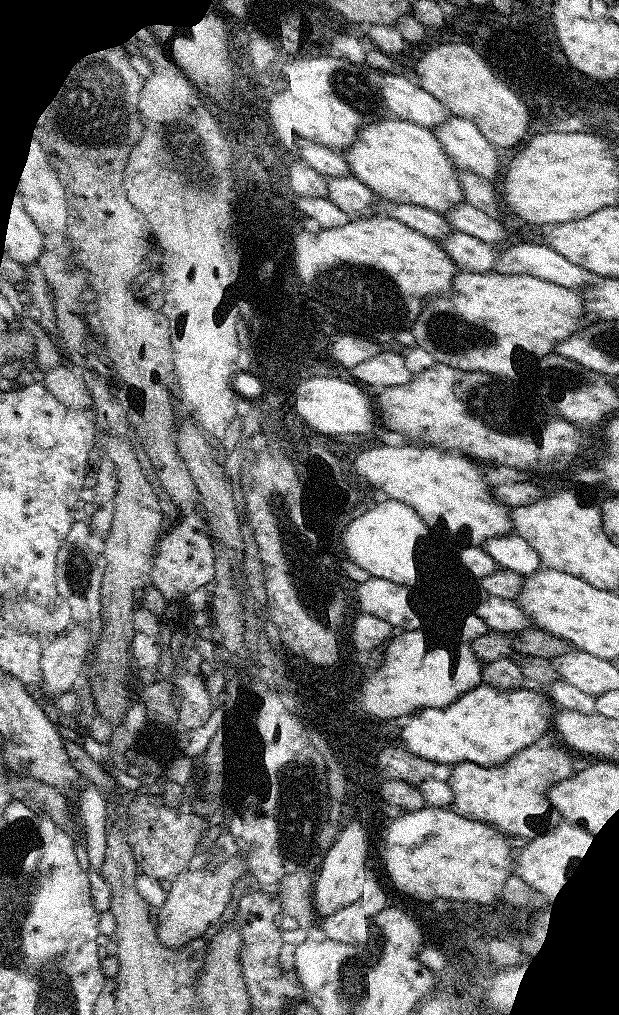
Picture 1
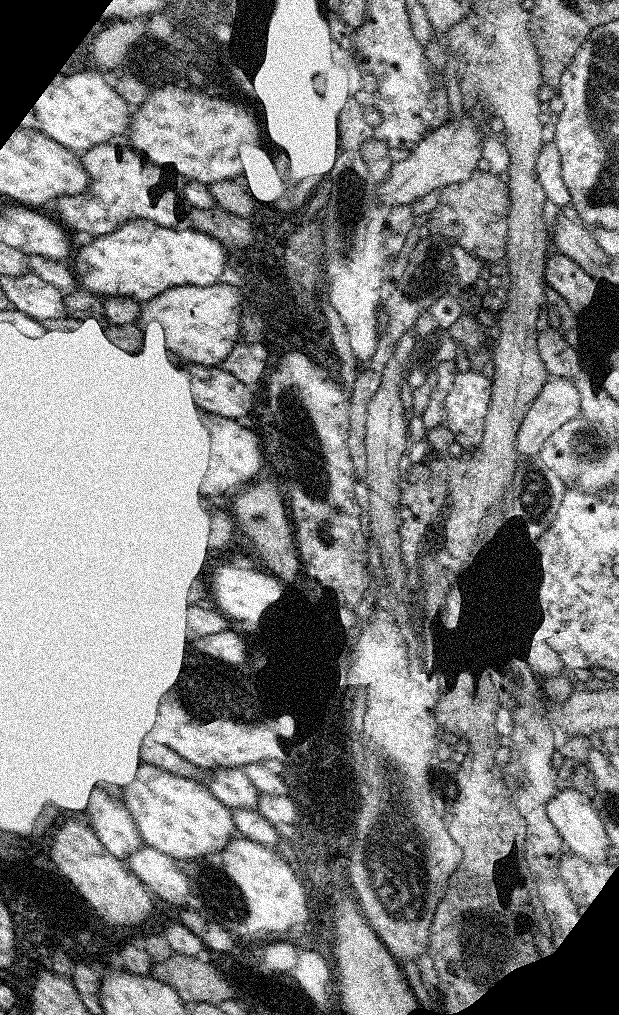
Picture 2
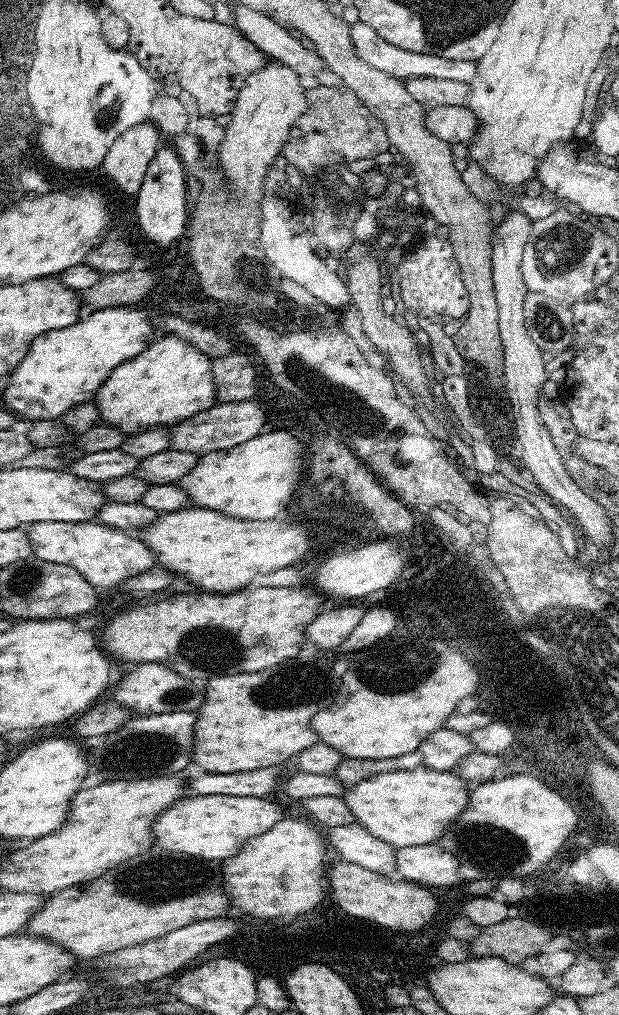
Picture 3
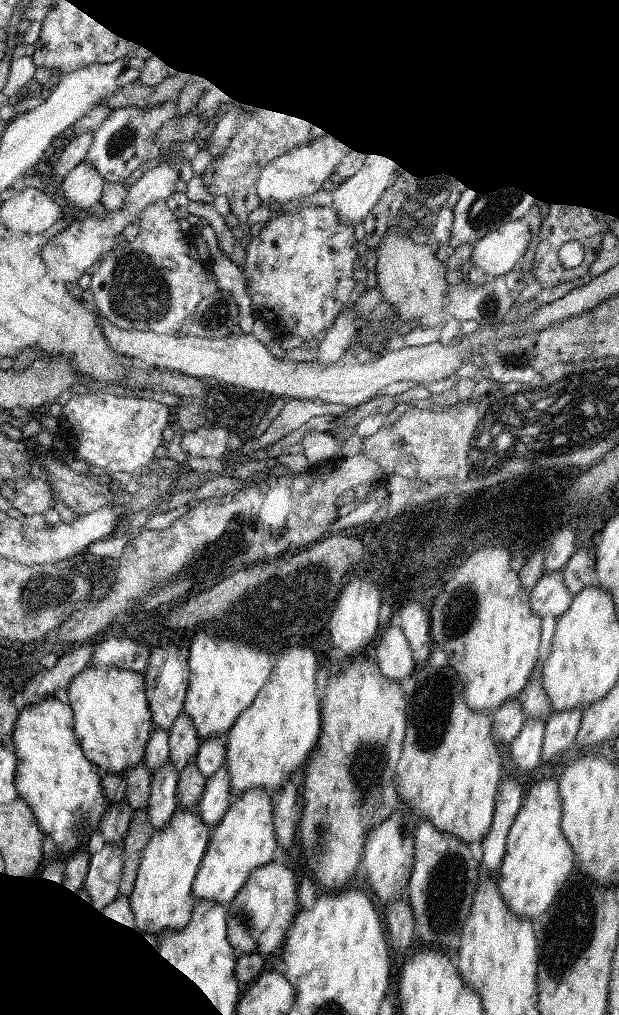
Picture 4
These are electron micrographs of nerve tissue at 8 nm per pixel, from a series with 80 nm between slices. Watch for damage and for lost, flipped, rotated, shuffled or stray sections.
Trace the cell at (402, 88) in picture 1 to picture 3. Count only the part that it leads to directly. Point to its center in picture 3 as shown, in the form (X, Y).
(418, 864)

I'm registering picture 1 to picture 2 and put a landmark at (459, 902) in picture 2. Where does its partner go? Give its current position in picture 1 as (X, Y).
(126, 142)

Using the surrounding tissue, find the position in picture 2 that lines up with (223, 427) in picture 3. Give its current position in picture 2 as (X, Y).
(205, 390)

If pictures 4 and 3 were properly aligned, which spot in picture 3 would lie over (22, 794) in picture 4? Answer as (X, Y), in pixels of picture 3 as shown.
(30, 348)

